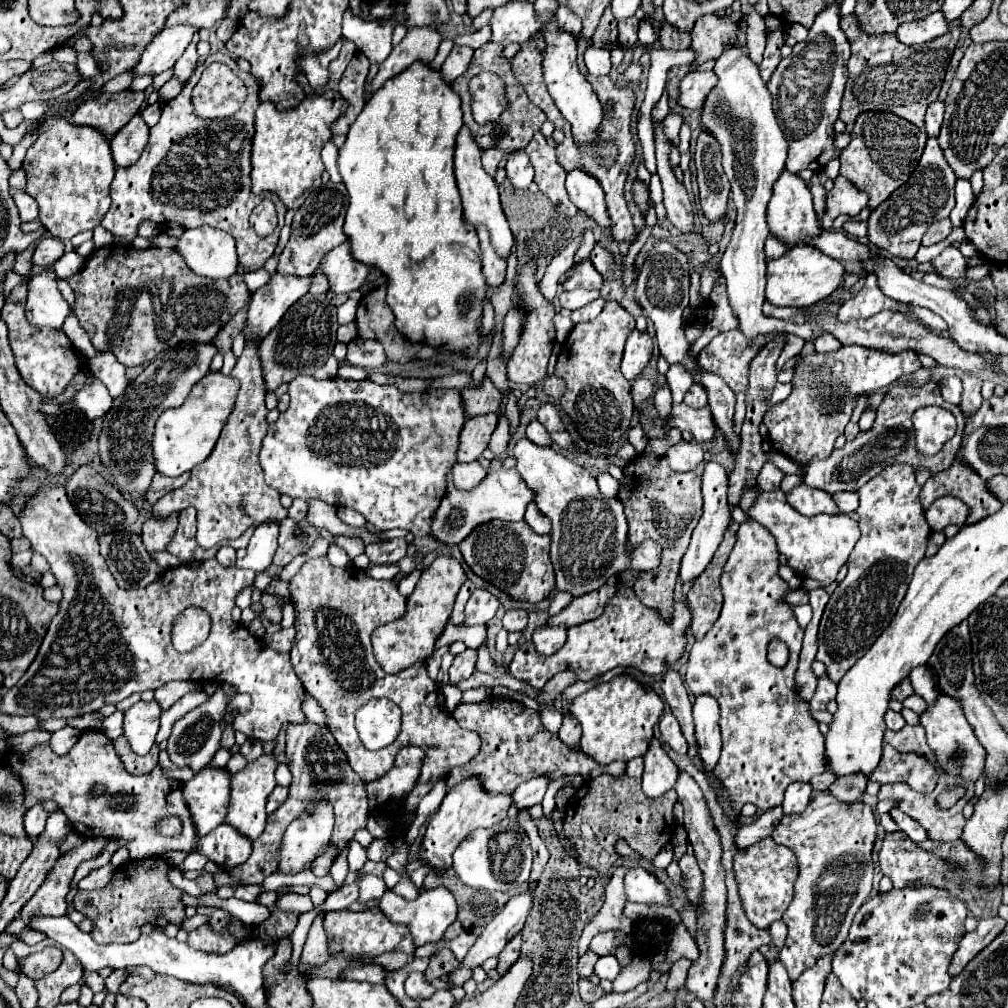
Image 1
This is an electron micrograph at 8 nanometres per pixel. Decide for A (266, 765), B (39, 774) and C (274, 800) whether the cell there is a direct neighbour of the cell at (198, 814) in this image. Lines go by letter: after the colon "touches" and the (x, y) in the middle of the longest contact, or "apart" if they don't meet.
A: touches (228, 798)
B: touches (190, 811)
C: apart

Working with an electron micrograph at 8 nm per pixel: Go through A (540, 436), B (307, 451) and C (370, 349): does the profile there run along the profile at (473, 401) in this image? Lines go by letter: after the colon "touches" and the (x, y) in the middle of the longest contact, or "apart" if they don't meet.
A: apart
B: touches (462, 404)
C: apart

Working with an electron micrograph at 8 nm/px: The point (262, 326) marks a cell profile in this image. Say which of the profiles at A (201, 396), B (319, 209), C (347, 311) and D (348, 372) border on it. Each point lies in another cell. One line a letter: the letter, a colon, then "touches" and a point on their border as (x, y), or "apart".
A: apart
B: touches (293, 275)
C: apart
D: apart

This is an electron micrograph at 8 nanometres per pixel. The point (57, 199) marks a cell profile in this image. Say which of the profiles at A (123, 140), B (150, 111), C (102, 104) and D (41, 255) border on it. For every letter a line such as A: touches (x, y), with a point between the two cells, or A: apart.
A: touches (111, 154)
B: apart
C: touches (91, 127)
D: touches (54, 237)

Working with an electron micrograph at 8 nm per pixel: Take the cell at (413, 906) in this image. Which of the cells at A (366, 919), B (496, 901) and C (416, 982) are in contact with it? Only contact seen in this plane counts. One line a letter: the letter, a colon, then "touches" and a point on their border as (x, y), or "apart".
A: touches (398, 923)
B: touches (451, 893)
C: apart

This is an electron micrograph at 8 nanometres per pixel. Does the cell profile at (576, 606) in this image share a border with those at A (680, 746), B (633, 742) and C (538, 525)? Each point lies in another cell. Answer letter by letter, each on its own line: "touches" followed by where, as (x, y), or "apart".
A: apart
B: apart
C: apart

